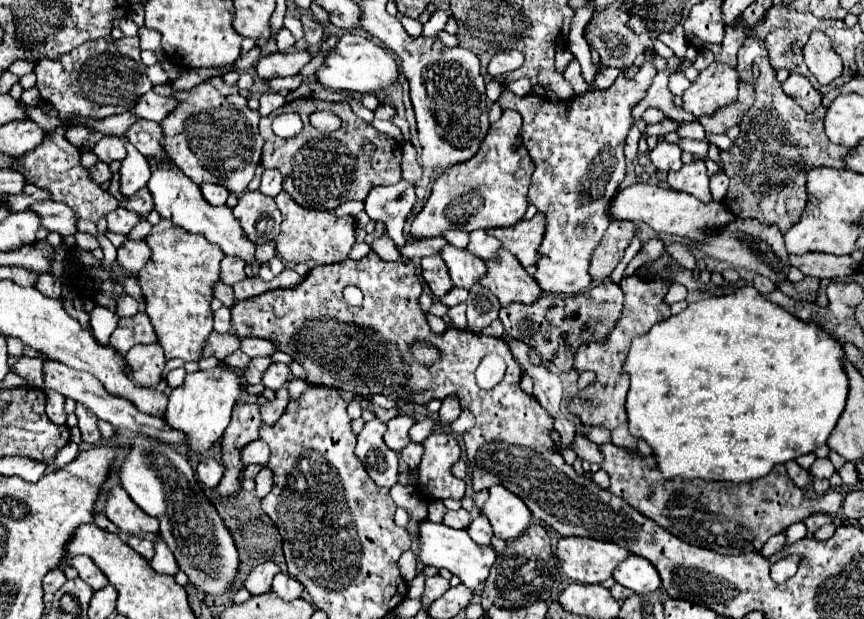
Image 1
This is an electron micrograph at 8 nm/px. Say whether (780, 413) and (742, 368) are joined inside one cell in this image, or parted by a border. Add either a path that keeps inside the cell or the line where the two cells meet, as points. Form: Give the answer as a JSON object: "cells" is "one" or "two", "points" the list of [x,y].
{"cells":"one","points":[[773,384]]}

